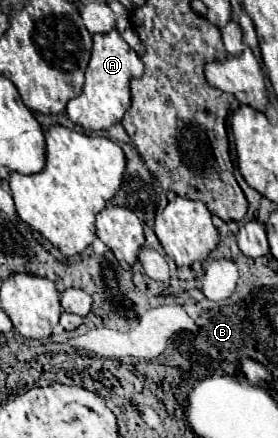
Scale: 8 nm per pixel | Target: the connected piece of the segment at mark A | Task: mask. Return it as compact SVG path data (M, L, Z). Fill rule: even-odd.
M111 30L107 34L95 34L93 36L93 54L89 60L89 66L85 70L85 86L83 92L69 100L67 104L67 116L73 124L81 126L83 130L99 132L107 130L111 124L121 122L123 114L131 106L131 92L129 82L133 78L139 78L143 74L143 62L135 54L135 50L121 38L117 30Z

